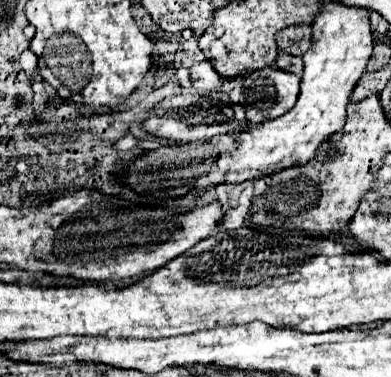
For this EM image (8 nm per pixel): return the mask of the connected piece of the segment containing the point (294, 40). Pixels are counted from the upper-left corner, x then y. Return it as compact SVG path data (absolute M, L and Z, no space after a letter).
M304 24L284 28L276 34L276 44L280 52L288 52L292 56L302 56L304 52L308 52L310 40L312 40L312 28Z

